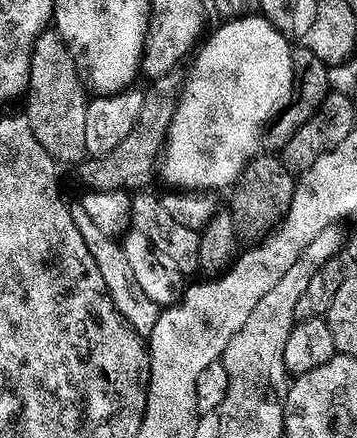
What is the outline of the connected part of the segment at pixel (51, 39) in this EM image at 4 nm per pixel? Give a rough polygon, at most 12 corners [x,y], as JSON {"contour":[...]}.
{"contour":[[54,28],[33,43],[25,116],[57,163],[87,157],[89,93]]}

